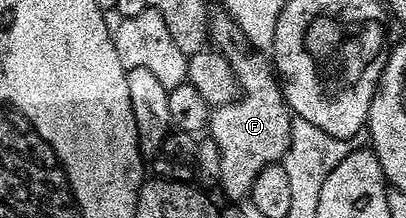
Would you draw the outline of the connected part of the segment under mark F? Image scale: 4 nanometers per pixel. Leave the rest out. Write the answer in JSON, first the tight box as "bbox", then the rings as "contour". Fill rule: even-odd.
{"bbox":[209,19,293,202],"contour":[[[222,19],[210,21],[209,40],[222,52],[229,66],[233,66],[240,93],[238,99],[218,105],[212,111],[209,138],[217,142],[217,150],[221,152],[219,188],[231,202],[239,202],[235,200],[246,201],[250,197],[253,180],[263,167],[280,163],[289,150],[293,113],[283,96],[274,63],[247,41],[237,22]]]}

